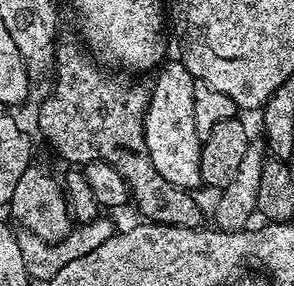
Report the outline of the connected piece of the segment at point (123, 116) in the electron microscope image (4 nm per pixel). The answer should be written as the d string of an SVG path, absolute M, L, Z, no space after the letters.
M68 40L56 45L56 81L36 116L45 142L62 159L69 160L72 163L69 165L106 162L106 166L114 166L128 184L131 203L136 203L145 221L177 224L180 228L197 227L201 223L199 206L185 189L166 182L166 178L154 170L154 162L150 162L150 152L146 150L144 115L152 97L152 84L135 84L120 76L107 76L100 72L101 65L77 44Z

